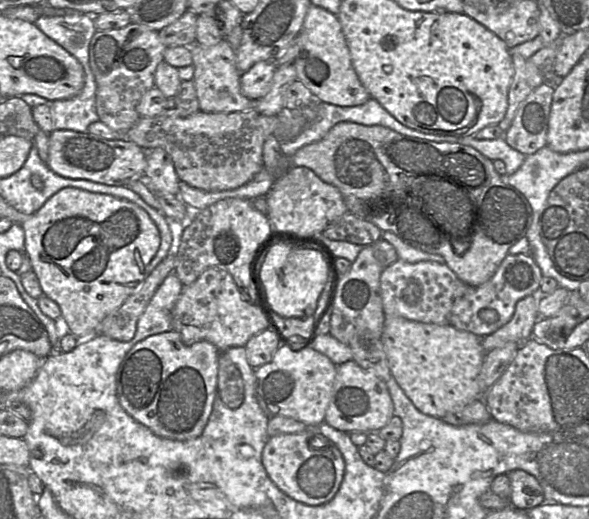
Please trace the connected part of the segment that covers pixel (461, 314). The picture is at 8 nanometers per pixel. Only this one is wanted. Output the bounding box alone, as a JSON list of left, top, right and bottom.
[450,254,542,337]

